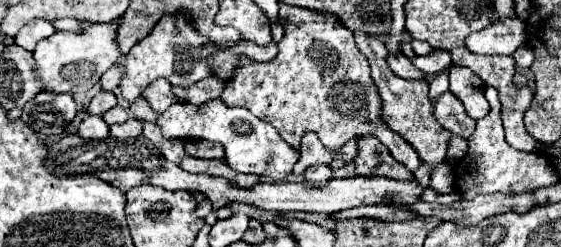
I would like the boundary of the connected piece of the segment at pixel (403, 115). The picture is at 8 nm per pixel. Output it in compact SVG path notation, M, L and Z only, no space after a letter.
M362 31L354 33L356 45L358 49L366 55L370 69L372 69L372 79L378 87L378 93L382 97L382 117L386 121L386 125L396 131L398 135L402 135L420 155L420 167L414 171L416 181L420 181L420 185L428 187L430 177L432 177L432 169L436 169L438 165L446 163L446 153L448 153L448 141L450 141L450 133L436 121L434 117L434 107L428 101L428 81L408 81L408 79L400 79L396 77L388 63L388 51L384 47L384 43L380 41L378 35L368 35Z

